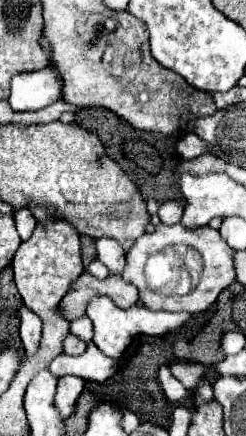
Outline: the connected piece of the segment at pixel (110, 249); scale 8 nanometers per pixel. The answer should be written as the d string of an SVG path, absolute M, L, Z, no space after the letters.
M100 238L96 242L96 248L98 248L98 254L100 254L100 260L110 268L110 266L116 266L116 270L110 270L110 274L114 276L122 276L124 272L124 264L126 264L126 250L122 248L122 244L114 242L114 240L108 240L108 238Z

